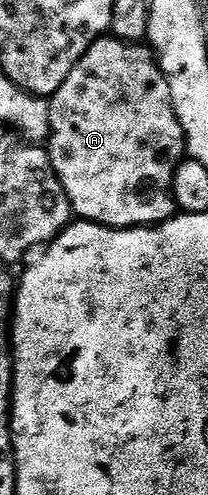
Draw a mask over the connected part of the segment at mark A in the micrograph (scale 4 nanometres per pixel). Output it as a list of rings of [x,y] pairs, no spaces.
[[[107,34],[97,40],[89,50],[76,62],[72,74],[56,90],[56,94],[49,97],[50,102],[50,138],[48,151],[50,161],[64,186],[64,194],[70,203],[70,211],[77,219],[91,220],[93,224],[103,224],[109,228],[144,228],[152,224],[163,224],[175,215],[174,193],[172,192],[172,178],[176,166],[187,155],[186,135],[176,118],[176,110],[172,106],[172,90],[168,86],[168,78],[162,73],[158,65],[158,57],[154,55],[153,48],[142,42],[119,40],[113,34]]]

